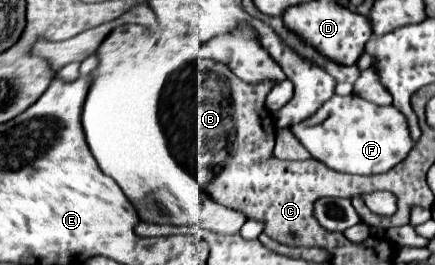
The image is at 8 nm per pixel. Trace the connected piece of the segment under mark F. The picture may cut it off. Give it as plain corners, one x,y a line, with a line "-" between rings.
334,95
328,103
328,117
318,125
298,123
292,127
296,137
302,145
310,151
312,157
326,163
328,167
344,173
358,173
358,175
372,175
384,173
406,159
414,141
410,139
406,117
394,107
380,107
368,103
356,95
338,97

